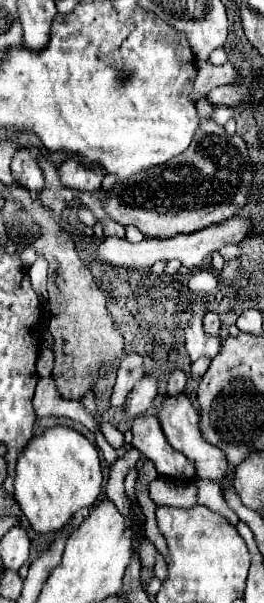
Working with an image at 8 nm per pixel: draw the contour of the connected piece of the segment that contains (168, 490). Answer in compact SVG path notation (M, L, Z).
M158 477L149 487L149 495L155 505L165 507L193 507L197 503L197 487L189 485L174 485L174 481Z

